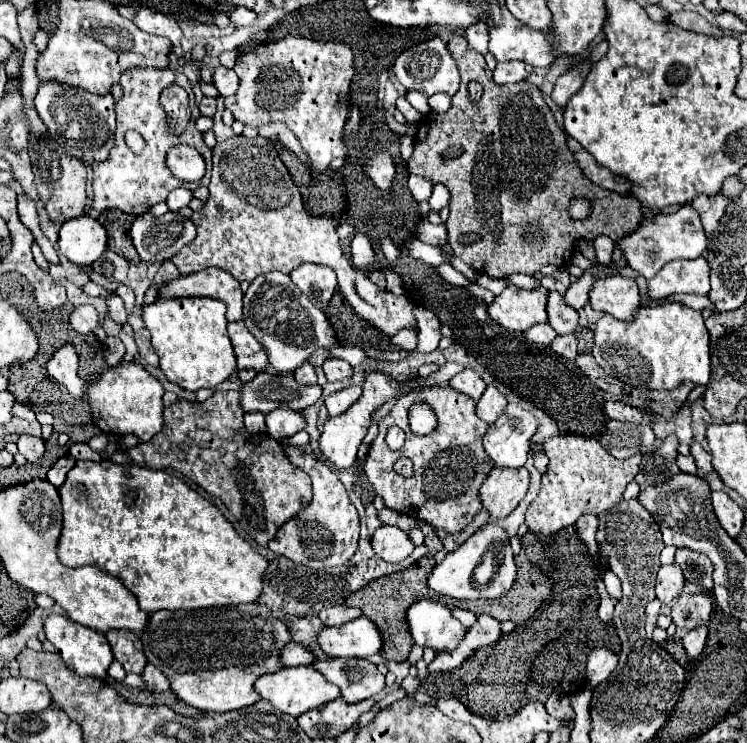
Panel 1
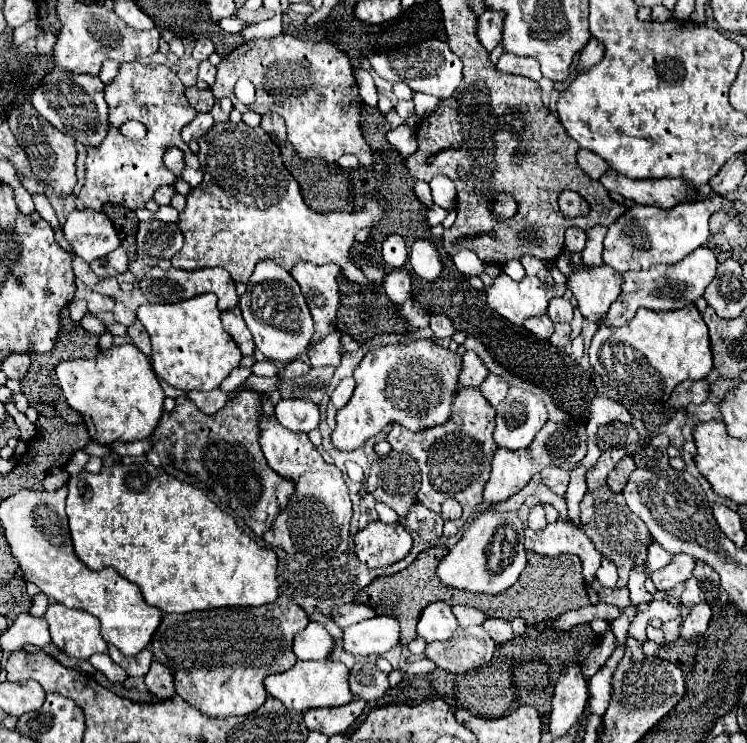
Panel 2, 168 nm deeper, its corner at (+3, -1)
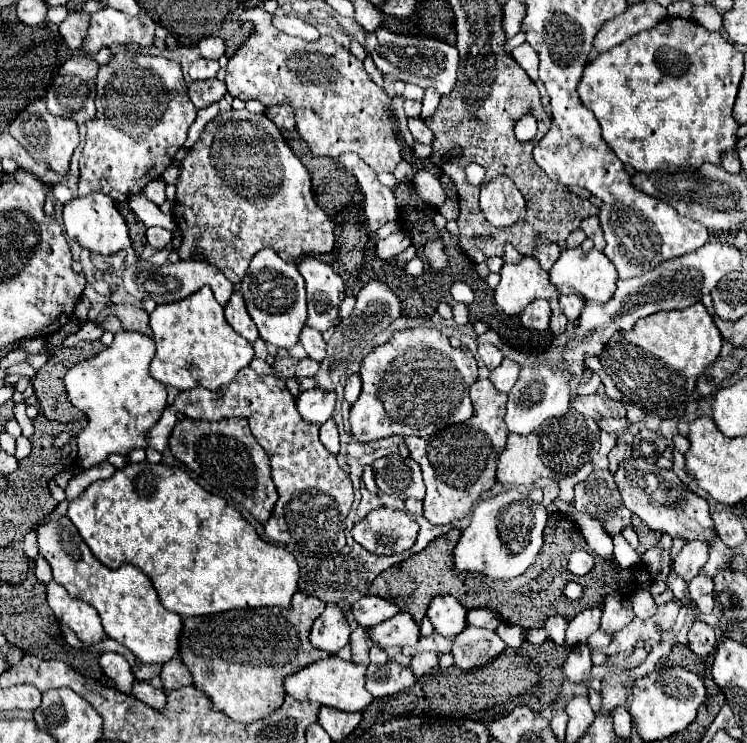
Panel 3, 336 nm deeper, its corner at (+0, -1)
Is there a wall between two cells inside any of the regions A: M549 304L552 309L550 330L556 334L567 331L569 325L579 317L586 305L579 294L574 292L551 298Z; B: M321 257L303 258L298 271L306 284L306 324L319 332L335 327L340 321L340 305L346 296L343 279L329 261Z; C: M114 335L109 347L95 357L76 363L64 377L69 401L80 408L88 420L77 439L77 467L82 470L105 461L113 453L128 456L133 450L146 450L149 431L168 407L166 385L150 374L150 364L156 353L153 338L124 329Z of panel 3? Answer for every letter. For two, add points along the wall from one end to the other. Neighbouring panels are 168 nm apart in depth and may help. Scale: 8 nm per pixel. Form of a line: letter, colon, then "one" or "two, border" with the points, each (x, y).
A: two, border (558, 298), (560, 310), (571, 322)
B: one
C: one

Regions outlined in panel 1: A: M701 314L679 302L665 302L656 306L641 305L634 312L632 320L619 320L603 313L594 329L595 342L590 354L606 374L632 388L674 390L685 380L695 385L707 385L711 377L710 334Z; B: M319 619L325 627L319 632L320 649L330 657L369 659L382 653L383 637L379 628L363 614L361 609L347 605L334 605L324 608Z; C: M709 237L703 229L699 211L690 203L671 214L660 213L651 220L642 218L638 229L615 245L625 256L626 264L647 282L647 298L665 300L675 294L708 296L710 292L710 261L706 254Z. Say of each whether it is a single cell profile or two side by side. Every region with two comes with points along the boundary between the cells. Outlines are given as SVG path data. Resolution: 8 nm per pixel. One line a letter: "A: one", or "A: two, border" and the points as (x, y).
A: one
B: two, border (363, 615), (346, 621), (341, 625), (327, 625), (325, 627)
C: two, border (705, 254), (694, 258), (672, 259), (648, 281)

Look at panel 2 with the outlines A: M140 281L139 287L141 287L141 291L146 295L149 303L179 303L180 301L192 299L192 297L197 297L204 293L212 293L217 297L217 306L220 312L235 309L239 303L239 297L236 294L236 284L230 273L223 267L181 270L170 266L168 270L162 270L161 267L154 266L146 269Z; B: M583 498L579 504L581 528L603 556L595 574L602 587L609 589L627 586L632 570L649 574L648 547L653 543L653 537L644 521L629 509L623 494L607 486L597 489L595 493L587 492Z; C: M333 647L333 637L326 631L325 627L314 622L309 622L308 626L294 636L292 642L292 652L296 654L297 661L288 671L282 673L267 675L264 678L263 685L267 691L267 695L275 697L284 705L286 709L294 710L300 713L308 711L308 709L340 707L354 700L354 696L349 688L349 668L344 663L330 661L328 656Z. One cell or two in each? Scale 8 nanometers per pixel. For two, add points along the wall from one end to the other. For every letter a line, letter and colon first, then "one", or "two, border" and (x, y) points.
A: one
B: two, border (603, 556), (616, 568), (618, 575), (617, 585)
C: two, border (327, 659), (312, 659), (297, 660)

